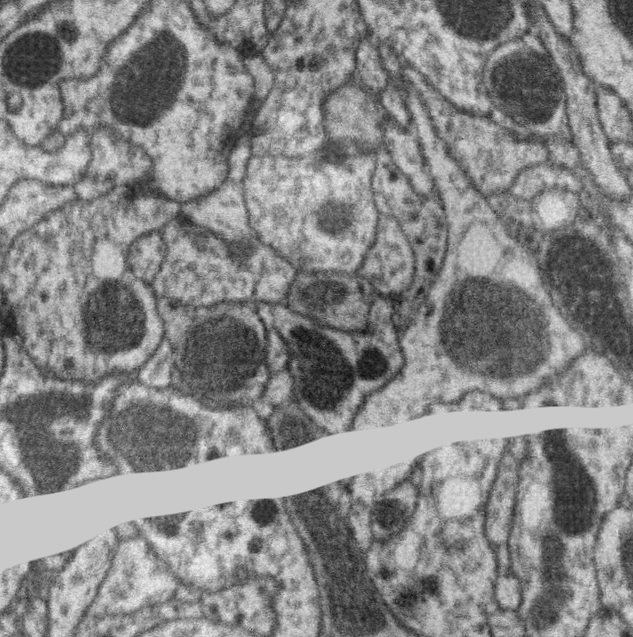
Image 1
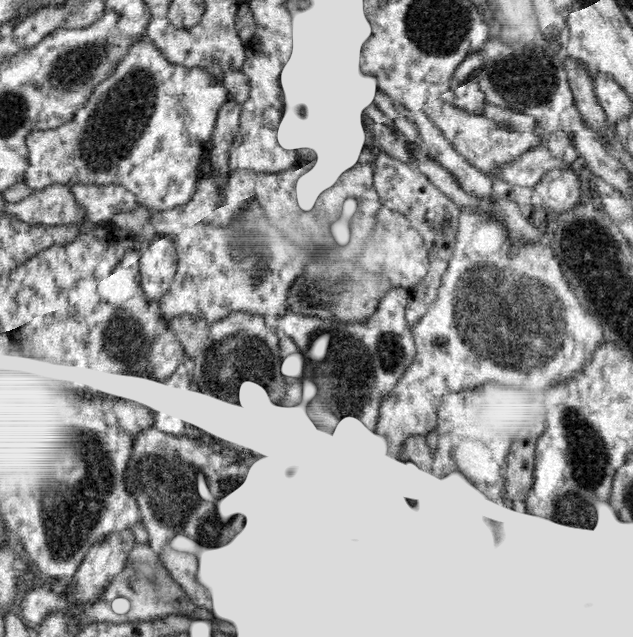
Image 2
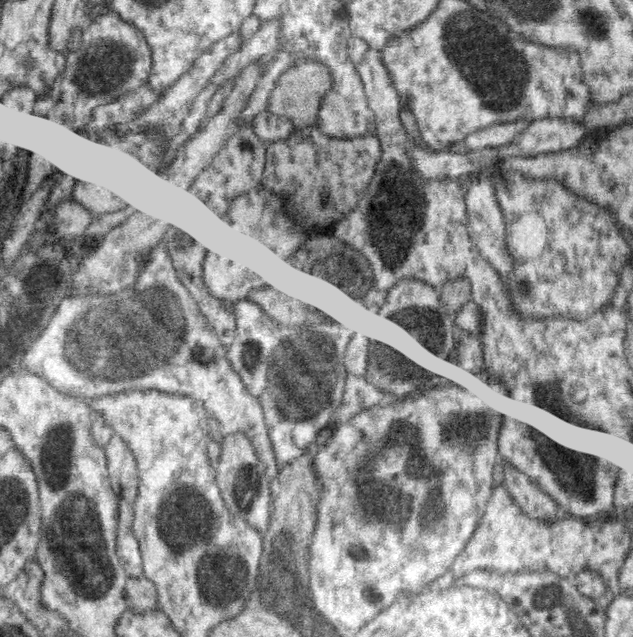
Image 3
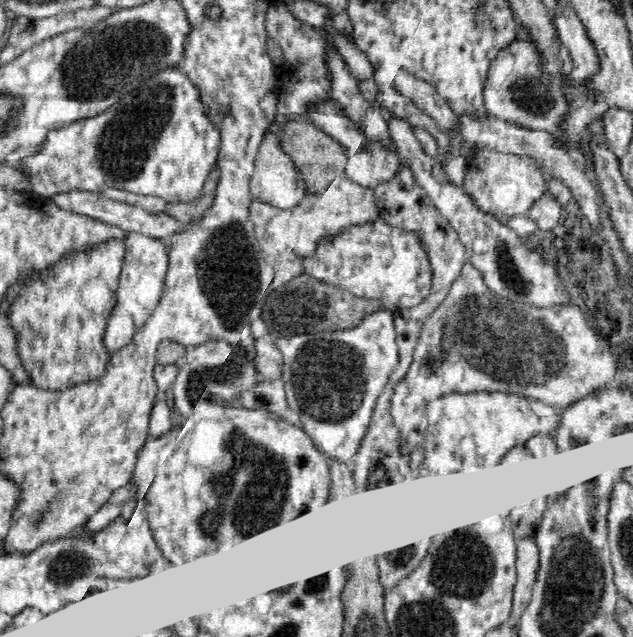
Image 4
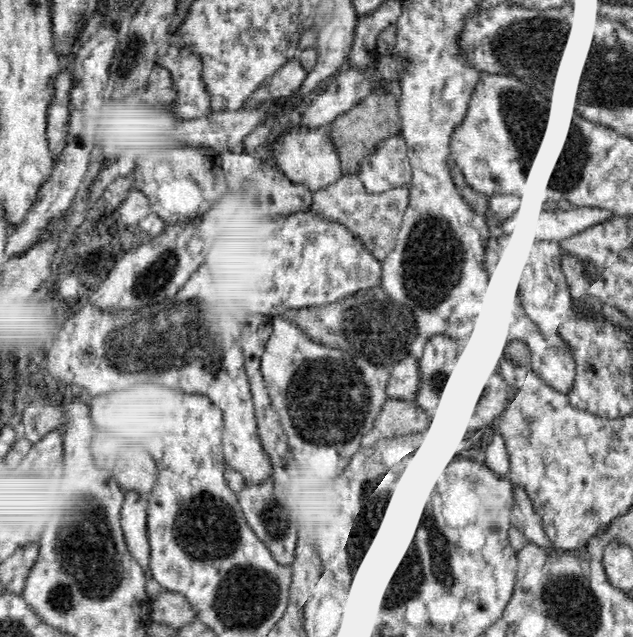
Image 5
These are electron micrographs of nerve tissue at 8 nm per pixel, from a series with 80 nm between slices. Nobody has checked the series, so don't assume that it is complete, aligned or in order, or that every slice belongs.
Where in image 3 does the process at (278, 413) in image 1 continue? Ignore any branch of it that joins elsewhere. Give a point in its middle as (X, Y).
(276, 628)

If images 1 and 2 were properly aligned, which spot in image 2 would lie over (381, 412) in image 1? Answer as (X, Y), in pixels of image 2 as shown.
(402, 408)

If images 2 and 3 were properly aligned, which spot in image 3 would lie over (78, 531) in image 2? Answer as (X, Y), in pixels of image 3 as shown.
(562, 474)

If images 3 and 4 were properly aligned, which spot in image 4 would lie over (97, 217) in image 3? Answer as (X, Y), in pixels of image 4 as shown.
(528, 216)

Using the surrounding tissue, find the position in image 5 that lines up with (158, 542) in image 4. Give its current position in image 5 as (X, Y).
(502, 603)

